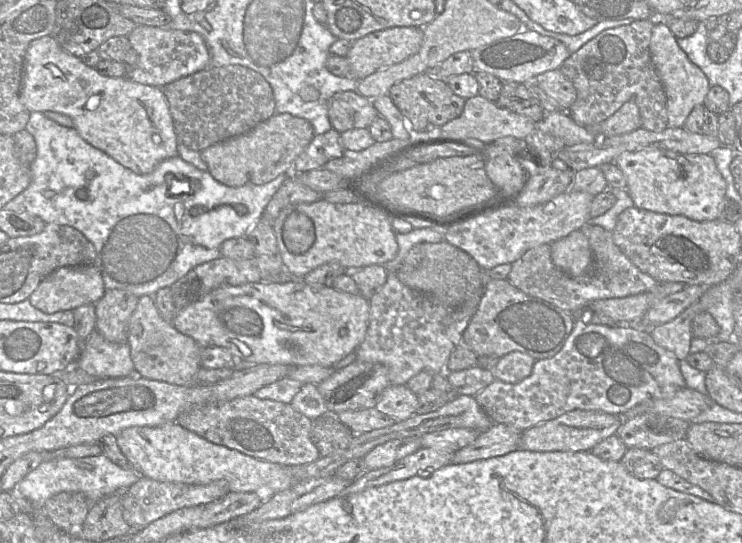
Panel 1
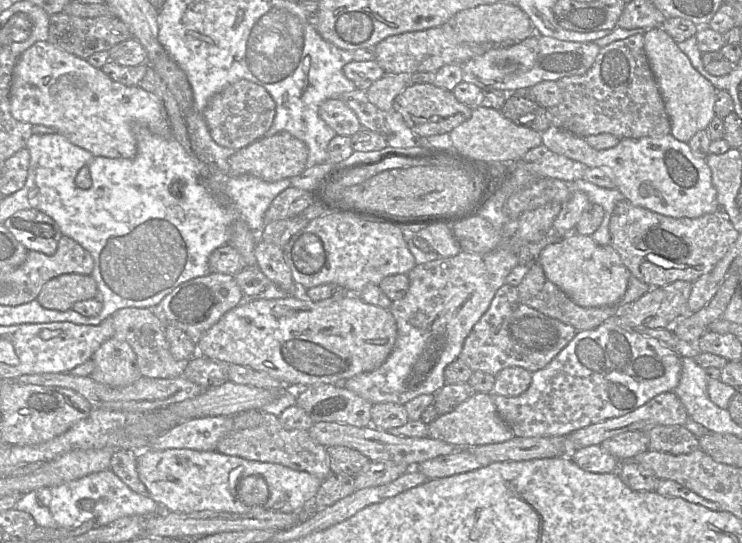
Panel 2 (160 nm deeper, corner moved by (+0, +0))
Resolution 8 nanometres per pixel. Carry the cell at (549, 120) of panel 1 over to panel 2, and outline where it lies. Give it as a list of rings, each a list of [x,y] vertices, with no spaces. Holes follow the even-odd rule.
[[[550,125],[541,133],[542,144],[552,152],[578,161],[588,168],[602,168],[612,175],[616,188],[624,198],[634,206],[673,218],[698,218],[705,214],[716,213],[718,209],[717,191],[712,183],[711,170],[706,159],[695,157],[685,142],[680,142],[670,133],[661,137],[643,137],[639,139],[620,139],[612,148],[596,150],[569,131]]]

